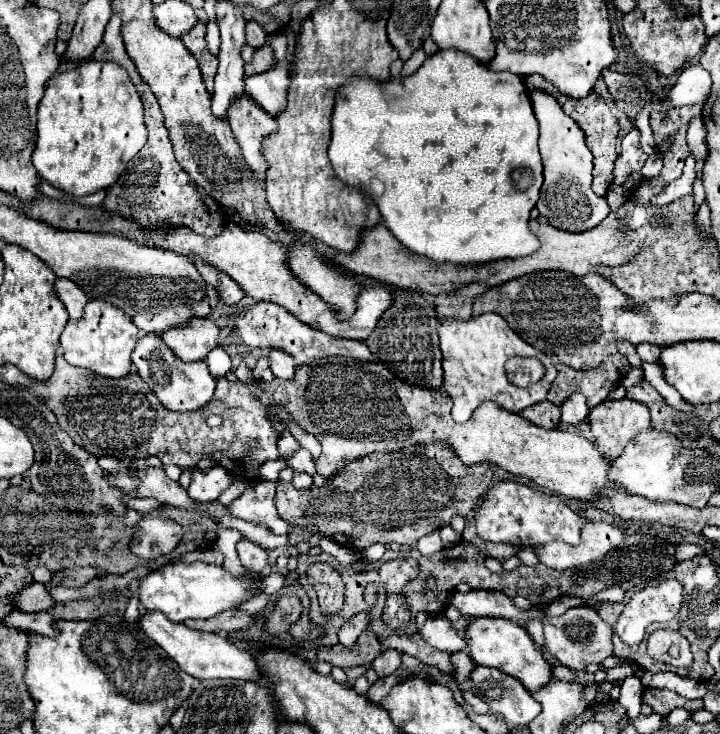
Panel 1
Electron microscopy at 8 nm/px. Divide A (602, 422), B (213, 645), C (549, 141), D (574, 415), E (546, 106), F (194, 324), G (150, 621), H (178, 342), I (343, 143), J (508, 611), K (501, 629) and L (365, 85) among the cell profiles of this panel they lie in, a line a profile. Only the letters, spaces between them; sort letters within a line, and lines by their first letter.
A
B G
C E
D
F H
I L
J
K

